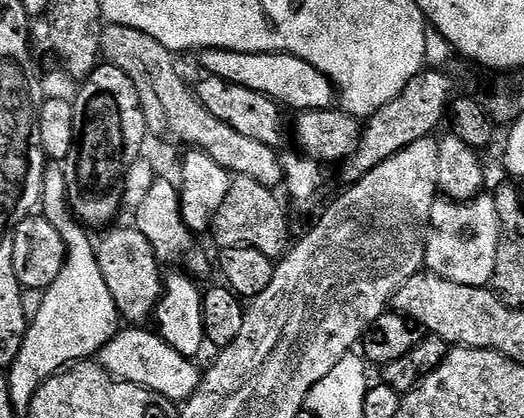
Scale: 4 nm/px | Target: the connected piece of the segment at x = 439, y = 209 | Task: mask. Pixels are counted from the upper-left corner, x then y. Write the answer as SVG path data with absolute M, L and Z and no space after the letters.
M488 193L469 201L439 198L432 204L424 243L425 268L456 284L486 287L491 284L500 245L500 220L495 198Z

